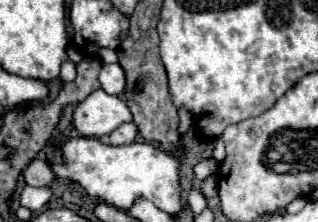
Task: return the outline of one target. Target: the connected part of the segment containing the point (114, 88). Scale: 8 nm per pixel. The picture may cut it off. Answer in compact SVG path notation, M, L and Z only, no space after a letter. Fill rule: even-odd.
M103 64L101 74L99 74L99 82L107 94L121 96L125 90L125 72L119 64Z

